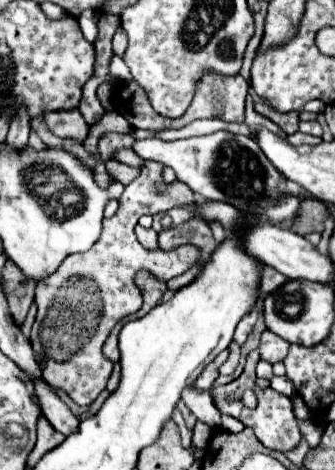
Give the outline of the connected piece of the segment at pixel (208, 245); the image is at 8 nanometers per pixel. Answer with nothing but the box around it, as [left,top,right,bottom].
[158,217,216,261]

